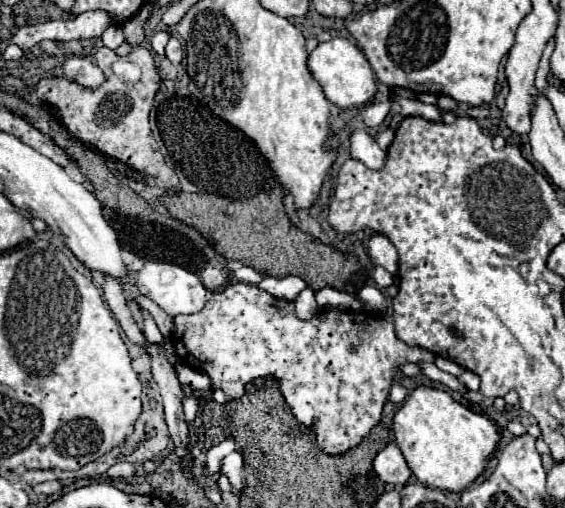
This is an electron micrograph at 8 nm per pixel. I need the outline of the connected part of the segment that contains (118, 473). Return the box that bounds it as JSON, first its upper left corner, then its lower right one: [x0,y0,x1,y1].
[108,463,136,479]

